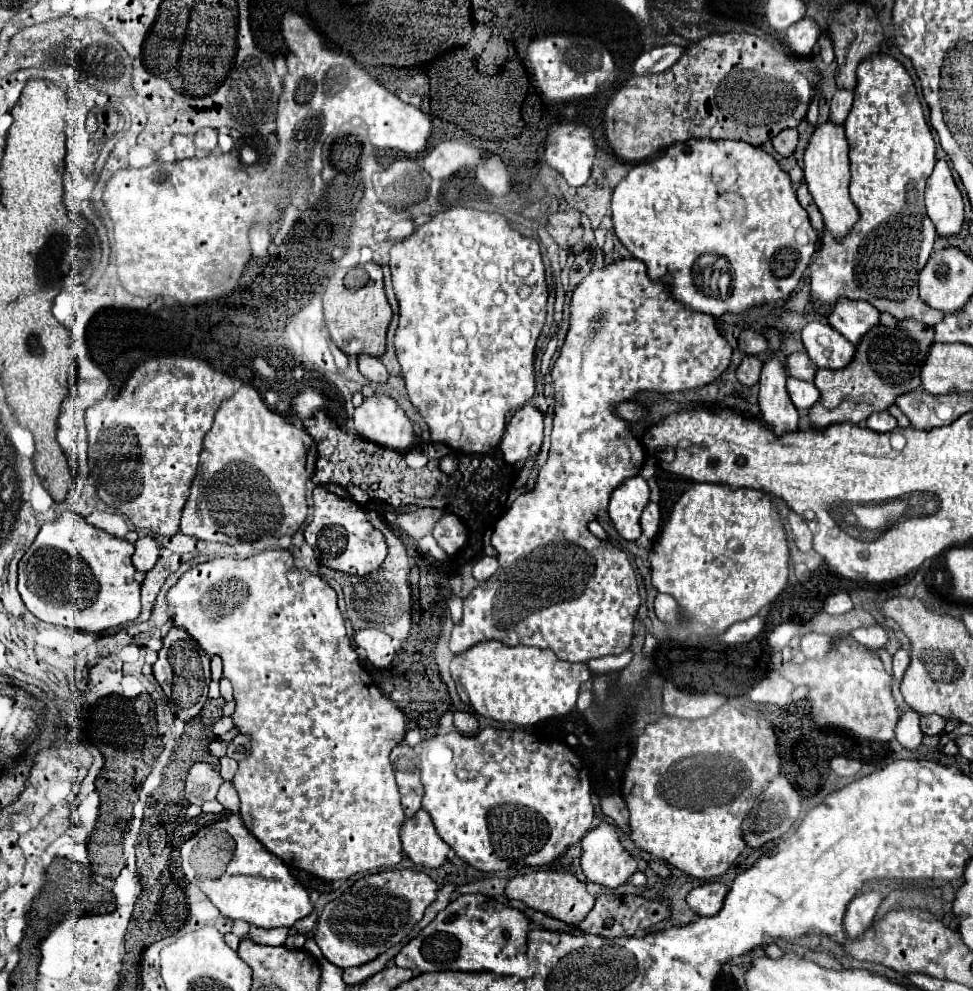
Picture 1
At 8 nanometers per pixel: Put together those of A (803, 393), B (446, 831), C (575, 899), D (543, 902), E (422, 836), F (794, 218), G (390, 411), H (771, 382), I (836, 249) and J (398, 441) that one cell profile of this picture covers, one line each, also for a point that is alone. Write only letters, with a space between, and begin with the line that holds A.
A
B
C D
E
F
G J
H
I

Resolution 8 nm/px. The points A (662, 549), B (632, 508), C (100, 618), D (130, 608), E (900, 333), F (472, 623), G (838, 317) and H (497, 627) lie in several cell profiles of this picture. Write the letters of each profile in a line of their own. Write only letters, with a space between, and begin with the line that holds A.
A
B
C D
E
F H
G

